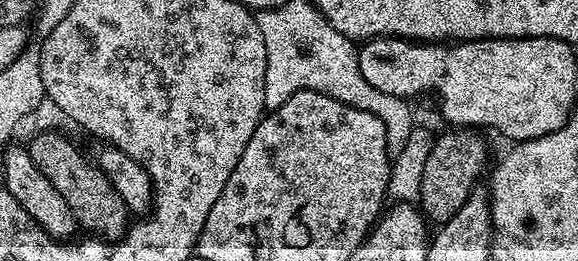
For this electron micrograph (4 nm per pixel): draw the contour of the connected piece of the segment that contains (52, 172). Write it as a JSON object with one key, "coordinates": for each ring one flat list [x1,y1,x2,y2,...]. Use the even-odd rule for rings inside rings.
{"coordinates":[[37,133,27,141,27,148,31,163,35,163,40,173,47,175,55,191,63,195,67,207,71,207,71,215,75,215,78,226,85,229,86,234,106,243,116,243,124,237,131,214,123,199,119,199,119,191,111,187,107,177,92,160,85,161,84,155,61,133]]}

